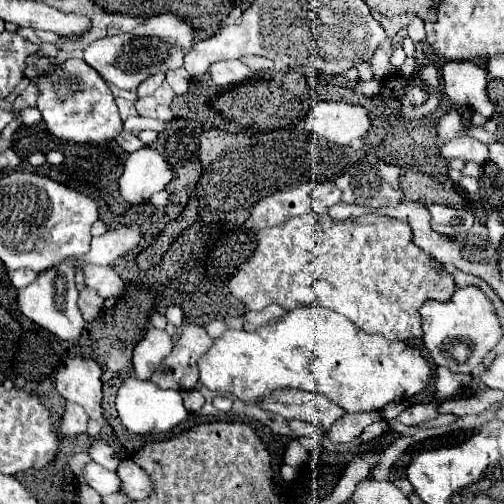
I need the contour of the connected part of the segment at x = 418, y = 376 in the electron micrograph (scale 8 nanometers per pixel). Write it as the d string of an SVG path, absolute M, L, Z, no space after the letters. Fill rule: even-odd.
M304 306L294 312L286 312L284 318L268 322L268 326L260 326L260 330L254 332L226 330L198 360L198 368L200 382L220 396L234 394L236 398L254 404L258 398L276 388L298 388L318 392L346 412L378 412L388 404L408 400L424 390L432 376L432 366L418 348L406 342L360 334L360 330L344 316L320 306Z

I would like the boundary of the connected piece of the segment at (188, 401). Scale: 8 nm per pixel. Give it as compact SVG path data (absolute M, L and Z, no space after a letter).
M182 390L181 396L185 408L191 413L199 411L205 404L205 398L198 390Z

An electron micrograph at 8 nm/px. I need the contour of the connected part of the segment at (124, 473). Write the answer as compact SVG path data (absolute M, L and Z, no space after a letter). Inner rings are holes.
M122 460L116 472L120 478L120 494L124 494L132 500L140 500L152 492L150 478L132 460Z

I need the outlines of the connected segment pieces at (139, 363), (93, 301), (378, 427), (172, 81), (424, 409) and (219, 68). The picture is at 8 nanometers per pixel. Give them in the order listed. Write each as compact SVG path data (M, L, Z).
M150 326L144 334L144 338L134 348L134 372L140 380L148 380L156 366L170 354L172 350L172 338L166 330Z
M84 288L78 298L78 308L82 310L82 316L86 322L92 322L96 316L102 314L104 298L94 288Z
M384 420L374 422L374 424L370 424L370 426L366 426L366 428L364 428L364 432L362 432L360 437L362 440L364 440L364 442L372 442L374 438L382 436L382 434L386 432L386 428L388 428L388 424L386 424Z
M176 68L176 70L168 70L166 72L166 80L168 80L168 84L172 86L172 90L176 94L184 94L188 90L190 76L188 76L188 72L184 68Z
M428 402L428 404L414 404L408 410L404 410L398 420L406 426L416 426L422 424L426 420L432 420L438 416L438 404L436 402Z
M221 60L213 63L209 70L210 78L221 88L240 84L252 78L250 68L239 60Z

